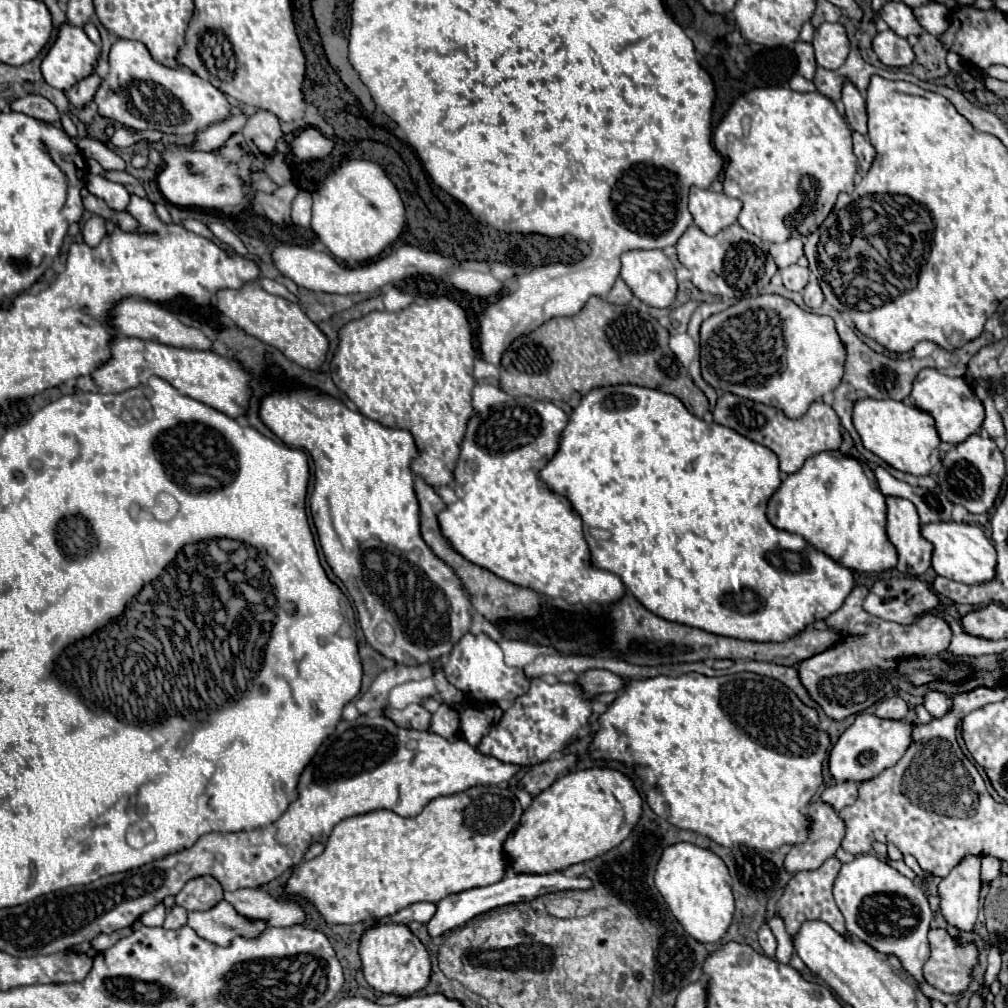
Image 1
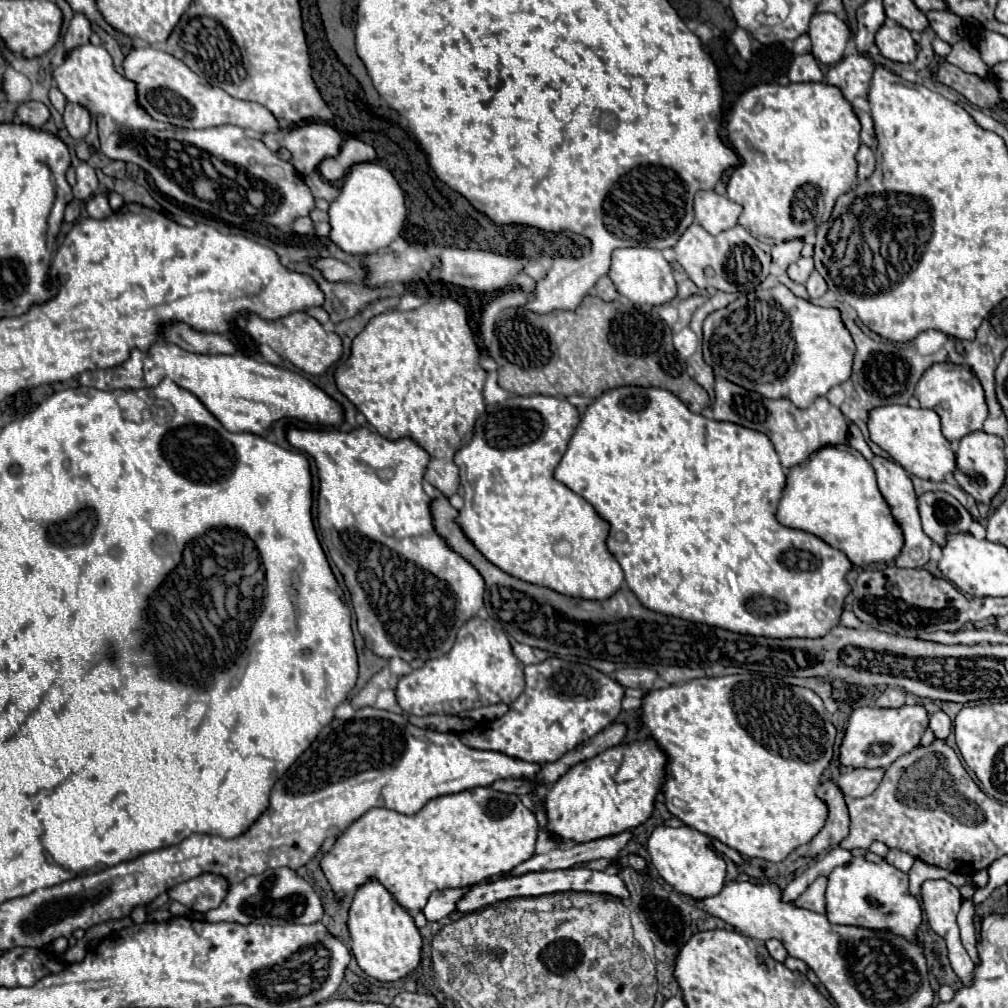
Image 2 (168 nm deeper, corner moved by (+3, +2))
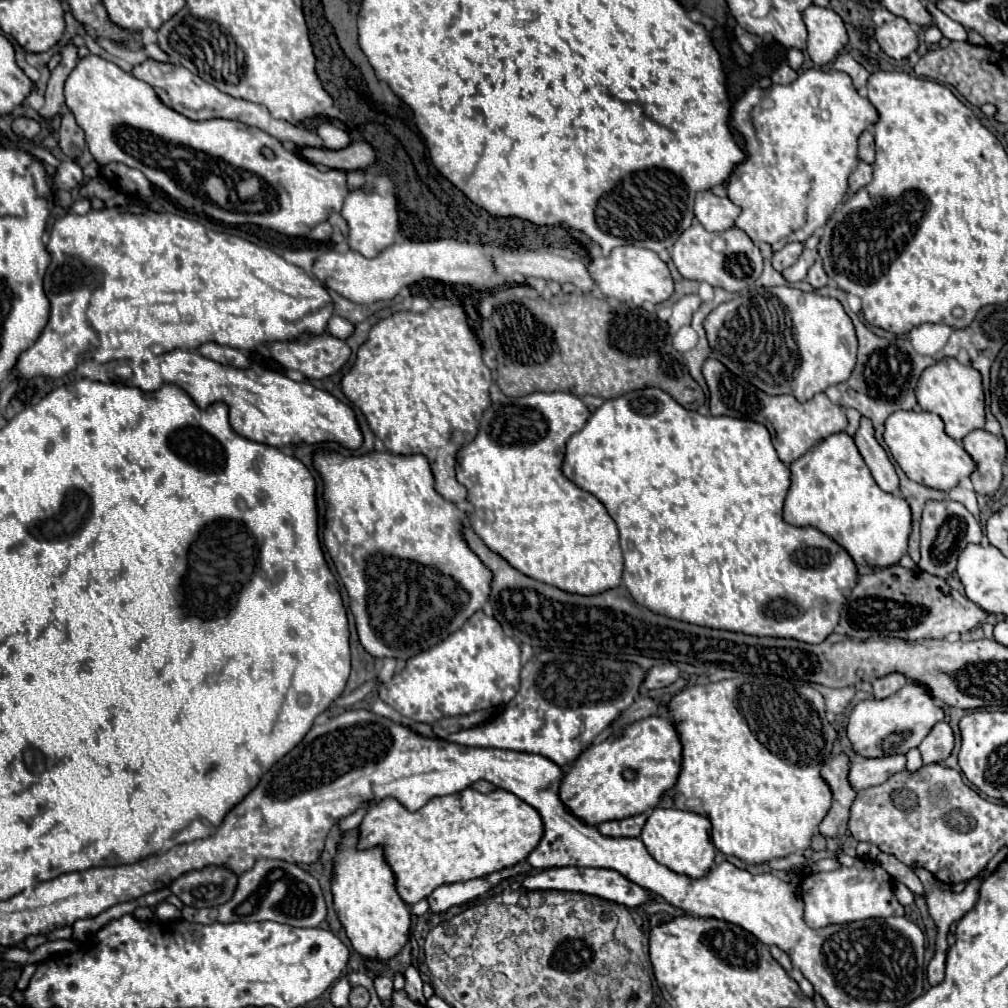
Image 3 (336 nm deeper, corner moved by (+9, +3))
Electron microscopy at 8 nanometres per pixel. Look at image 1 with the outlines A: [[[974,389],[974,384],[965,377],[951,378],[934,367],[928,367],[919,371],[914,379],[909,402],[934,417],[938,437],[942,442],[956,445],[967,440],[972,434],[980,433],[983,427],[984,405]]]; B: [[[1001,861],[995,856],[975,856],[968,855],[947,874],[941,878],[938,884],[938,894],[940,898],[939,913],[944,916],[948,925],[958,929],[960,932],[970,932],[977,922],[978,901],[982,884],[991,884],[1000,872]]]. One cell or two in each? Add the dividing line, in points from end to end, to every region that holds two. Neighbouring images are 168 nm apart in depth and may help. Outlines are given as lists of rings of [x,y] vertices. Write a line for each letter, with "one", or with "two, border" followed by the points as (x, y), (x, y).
A: one
B: two, border (981, 857), (979, 872), (981, 884)

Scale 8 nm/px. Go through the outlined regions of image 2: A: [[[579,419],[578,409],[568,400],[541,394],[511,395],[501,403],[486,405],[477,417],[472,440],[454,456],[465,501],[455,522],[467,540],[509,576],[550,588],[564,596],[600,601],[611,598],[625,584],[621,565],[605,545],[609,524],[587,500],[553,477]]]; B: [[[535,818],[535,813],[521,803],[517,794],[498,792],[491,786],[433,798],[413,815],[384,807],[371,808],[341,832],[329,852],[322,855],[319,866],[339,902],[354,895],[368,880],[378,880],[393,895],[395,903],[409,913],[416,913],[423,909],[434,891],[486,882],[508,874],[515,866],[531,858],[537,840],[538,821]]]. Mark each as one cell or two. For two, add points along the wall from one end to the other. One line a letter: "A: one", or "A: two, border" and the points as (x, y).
A: one
B: one

